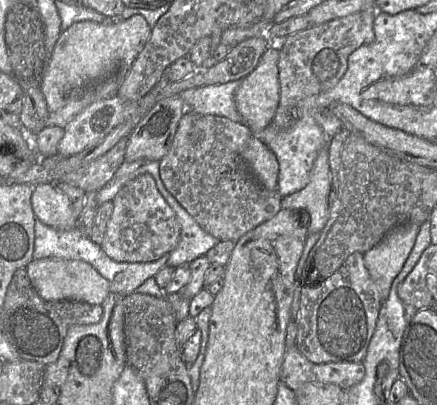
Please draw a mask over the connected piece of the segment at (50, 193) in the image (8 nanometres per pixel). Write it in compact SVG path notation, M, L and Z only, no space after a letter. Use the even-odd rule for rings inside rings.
M41 183L31 187L31 207L37 219L58 230L76 227L69 199L54 184Z

